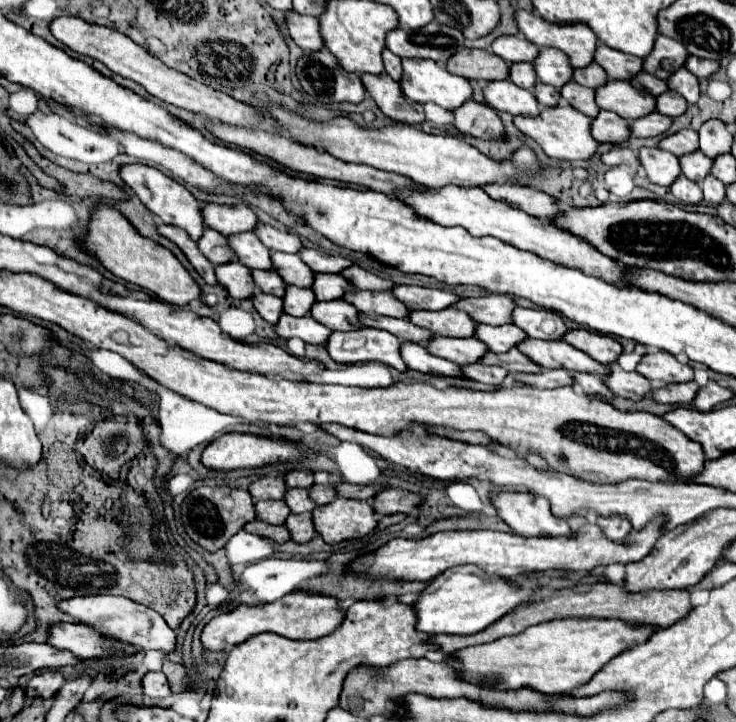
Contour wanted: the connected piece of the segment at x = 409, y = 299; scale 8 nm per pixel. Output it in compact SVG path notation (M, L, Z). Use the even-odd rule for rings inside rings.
M395 285L391 289L391 293L405 303L411 311L413 309L431 309L431 311L439 311L439 309L447 309L451 307L451 303L457 303L459 297L443 291L443 289L427 289L427 287L413 287L413 285Z

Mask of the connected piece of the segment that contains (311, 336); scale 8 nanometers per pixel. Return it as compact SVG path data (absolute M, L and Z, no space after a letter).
M283 313L279 317L279 323L275 325L275 333L289 341L291 337L299 337L305 343L313 343L313 345L323 345L327 341L327 337L331 335L331 329L323 327L321 323L317 323L311 315L305 317L293 317Z

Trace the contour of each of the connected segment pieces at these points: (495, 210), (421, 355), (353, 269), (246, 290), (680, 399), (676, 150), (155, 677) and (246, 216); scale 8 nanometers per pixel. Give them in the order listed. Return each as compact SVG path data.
M447 185L439 191L411 191L411 189L401 189L399 195L395 195L397 199L401 199L403 203L407 203L417 215L423 215L425 219L431 219L439 225L461 225L465 227L471 235L475 237L483 237L483 235L491 235L497 237L517 249L523 251L531 251L547 261L565 265L565 267L573 267L583 271L585 275L591 277L599 277L611 285L621 285L621 287L633 287L627 281L627 275L631 271L631 267L619 263L617 259L611 259L607 255L603 255L601 251L597 251L595 247L591 247L591 243L587 243L585 239L579 239L577 235L571 235L569 231L559 229L557 225L553 225L547 219L535 219L515 207L509 207L505 203L499 203L495 199L491 199L481 187L455 187L455 185Z
M401 343L401 355L409 369L415 369L421 373L431 373L431 375L461 375L459 367L455 363L427 353L417 343Z
M359 265L347 267L347 271L341 271L341 275L355 287L355 289L369 289L369 291L389 291L395 283L383 277L377 277Z
M231 261L215 267L217 281L229 291L231 297L247 299L255 291L255 283L251 279L251 269L243 267L239 261Z
M687 381L687 383L669 383L661 389L651 391L651 399L657 403L671 403L671 405L689 405L691 399L697 393L697 383Z
M683 129L683 131L677 131L677 133L673 133L673 135L665 135L665 137L659 141L659 147L679 157L679 155L697 151L697 149L699 149L699 137L697 137L697 131Z
M161 671L147 673L141 681L141 687L143 687L143 693L149 697L167 697L171 693L167 677Z
M203 203L203 221L207 223L207 227L219 231L225 237L253 231L257 225L257 217L247 205Z

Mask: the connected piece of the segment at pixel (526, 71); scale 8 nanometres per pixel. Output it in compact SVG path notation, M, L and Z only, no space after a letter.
M513 63L509 67L509 79L523 89L531 89L537 83L537 75L533 75L531 63Z

